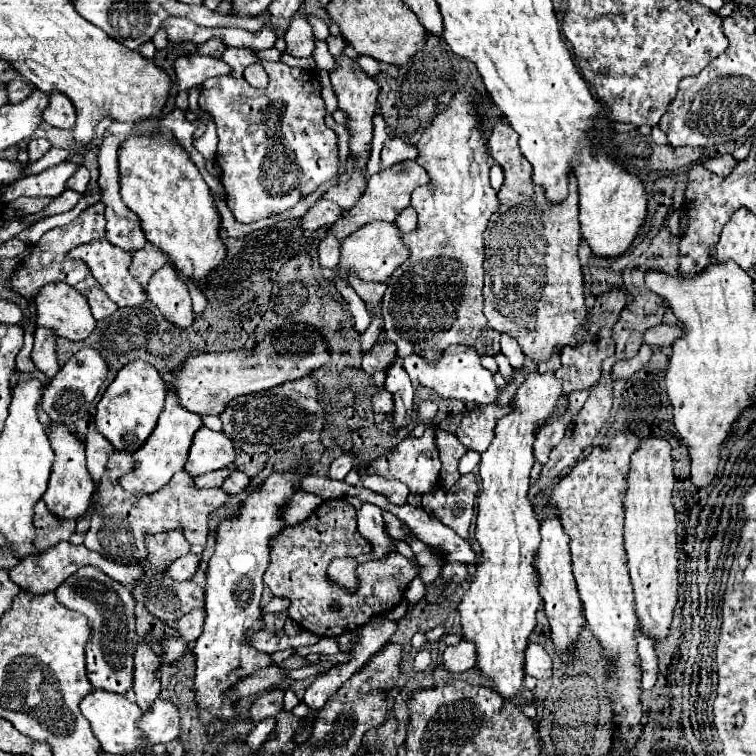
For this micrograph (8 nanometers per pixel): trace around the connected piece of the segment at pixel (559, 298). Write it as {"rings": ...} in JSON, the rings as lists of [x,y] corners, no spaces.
{"rings":[[[498,117],[494,131],[490,135],[490,155],[498,161],[504,169],[506,181],[500,187],[500,209],[496,215],[490,217],[488,229],[484,231],[484,271],[486,271],[486,285],[484,285],[484,315],[488,319],[488,327],[496,331],[506,331],[512,335],[524,355],[534,357],[538,361],[546,361],[552,355],[552,349],[558,345],[576,345],[578,325],[586,315],[586,299],[584,299],[584,283],[578,259],[578,245],[580,245],[580,221],[578,221],[578,189],[576,189],[576,175],[570,177],[570,193],[564,201],[552,203],[548,201],[544,187],[532,181],[532,165],[520,153],[518,147],[518,133]]]}

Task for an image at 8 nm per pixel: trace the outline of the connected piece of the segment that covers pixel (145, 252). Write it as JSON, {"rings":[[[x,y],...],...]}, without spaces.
{"rings":[[[144,247],[144,249],[138,249],[134,253],[132,263],[130,263],[130,273],[132,273],[132,277],[142,287],[146,287],[148,279],[152,277],[152,273],[156,269],[160,269],[166,261],[168,261],[168,257],[164,257],[164,253],[160,253],[160,249],[156,249],[156,247]]]}

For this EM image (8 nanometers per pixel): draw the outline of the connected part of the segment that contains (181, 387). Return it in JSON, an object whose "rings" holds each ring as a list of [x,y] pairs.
{"rings":[[[282,325],[270,333],[260,345],[258,355],[244,357],[240,351],[228,353],[202,353],[190,355],[184,359],[180,369],[174,369],[174,379],[170,381],[168,391],[178,395],[178,401],[184,409],[198,415],[220,415],[228,403],[236,397],[258,393],[282,385],[286,381],[296,381],[308,375],[312,369],[318,369],[328,363],[328,351],[320,333],[310,325]]]}

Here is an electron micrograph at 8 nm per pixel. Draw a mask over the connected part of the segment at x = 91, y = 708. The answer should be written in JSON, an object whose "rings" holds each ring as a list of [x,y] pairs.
{"rings":[[[94,689],[92,693],[88,693],[82,703],[80,703],[82,715],[90,721],[92,725],[92,733],[94,737],[100,741],[102,749],[108,753],[138,753],[142,749],[146,749],[148,745],[144,741],[140,741],[142,731],[138,729],[136,721],[140,719],[140,709],[138,705],[124,697],[124,695],[116,695],[116,693],[108,693],[108,691],[98,691]]]}

